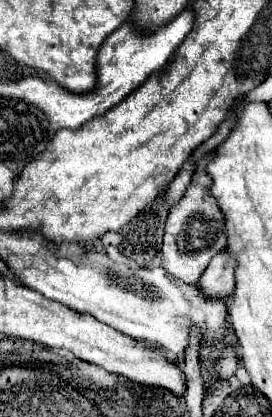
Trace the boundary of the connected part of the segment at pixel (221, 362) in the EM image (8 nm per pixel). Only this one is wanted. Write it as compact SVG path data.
M225 347L223 357L217 359L217 369L221 373L221 379L229 379L235 375L237 369L237 357L235 357L235 349L233 347Z

